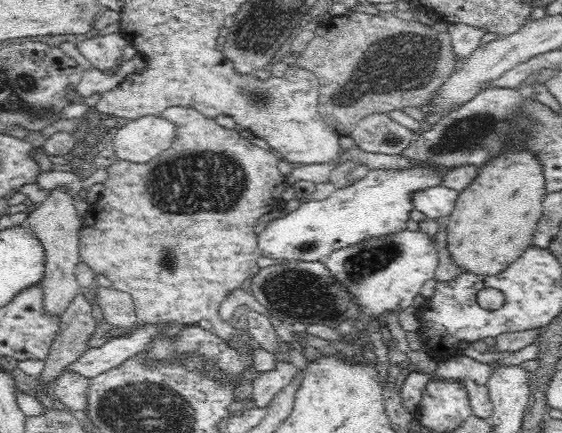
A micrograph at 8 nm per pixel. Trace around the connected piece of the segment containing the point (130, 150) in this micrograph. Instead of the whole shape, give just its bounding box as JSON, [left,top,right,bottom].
[111,113,177,163]

